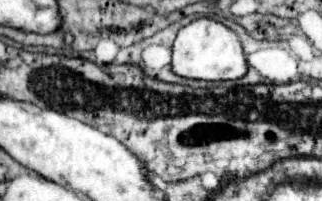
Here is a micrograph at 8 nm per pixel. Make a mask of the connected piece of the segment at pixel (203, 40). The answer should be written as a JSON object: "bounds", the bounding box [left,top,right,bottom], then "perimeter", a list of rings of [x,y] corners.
{"bounds":[171,18,249,80],"perimeter":[[[197,18],[179,30],[173,44],[171,66],[177,76],[197,80],[237,80],[243,78],[249,70],[239,36],[213,18]]]}

